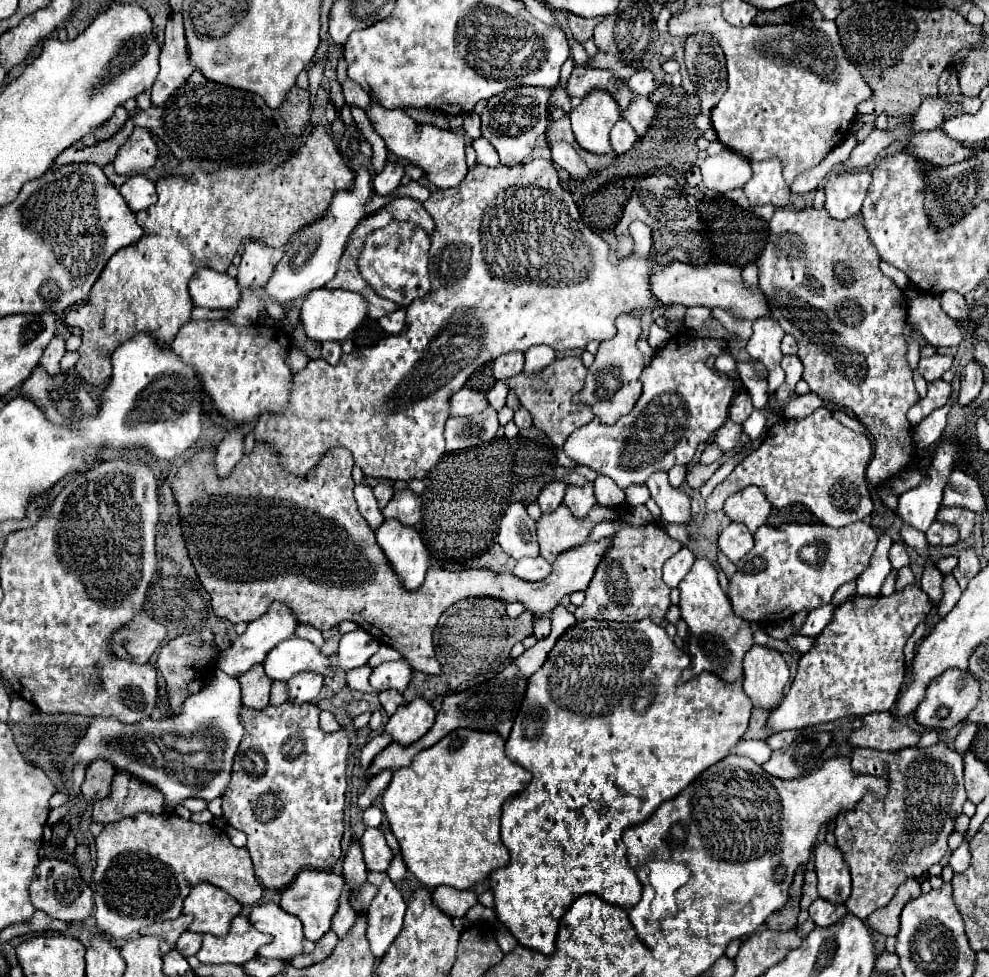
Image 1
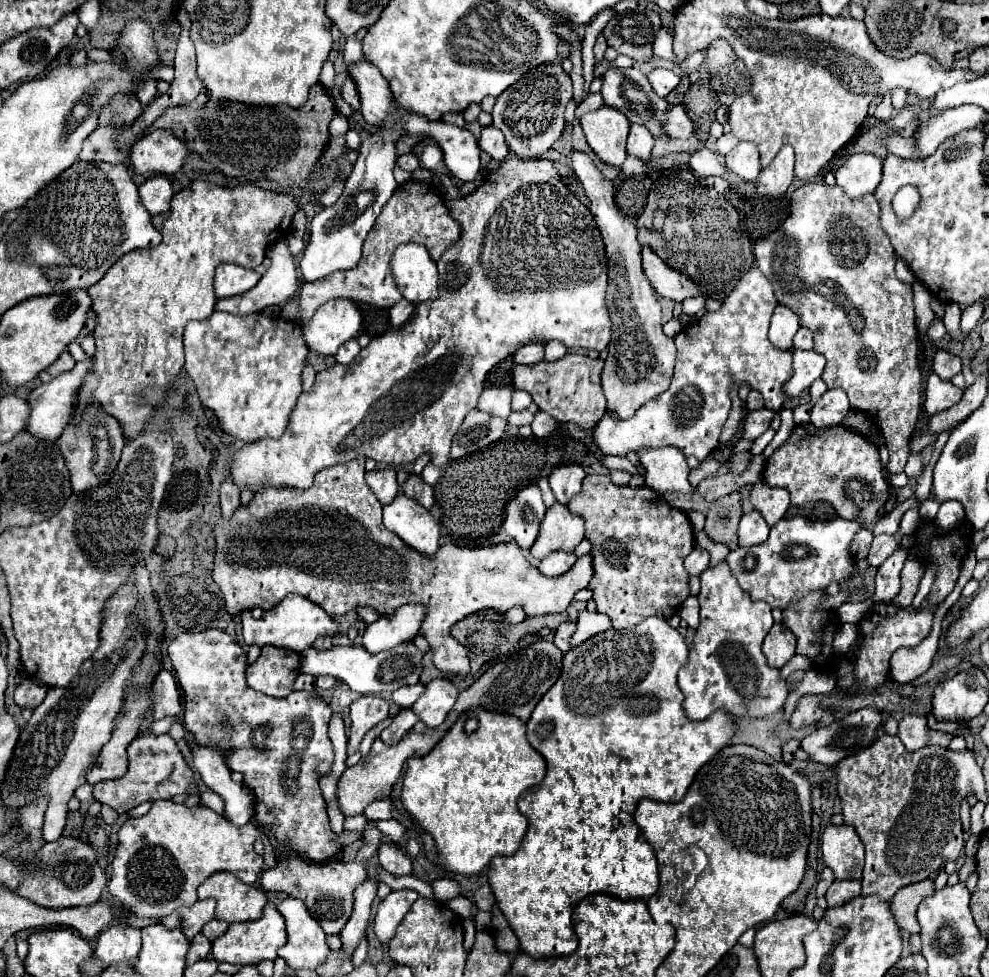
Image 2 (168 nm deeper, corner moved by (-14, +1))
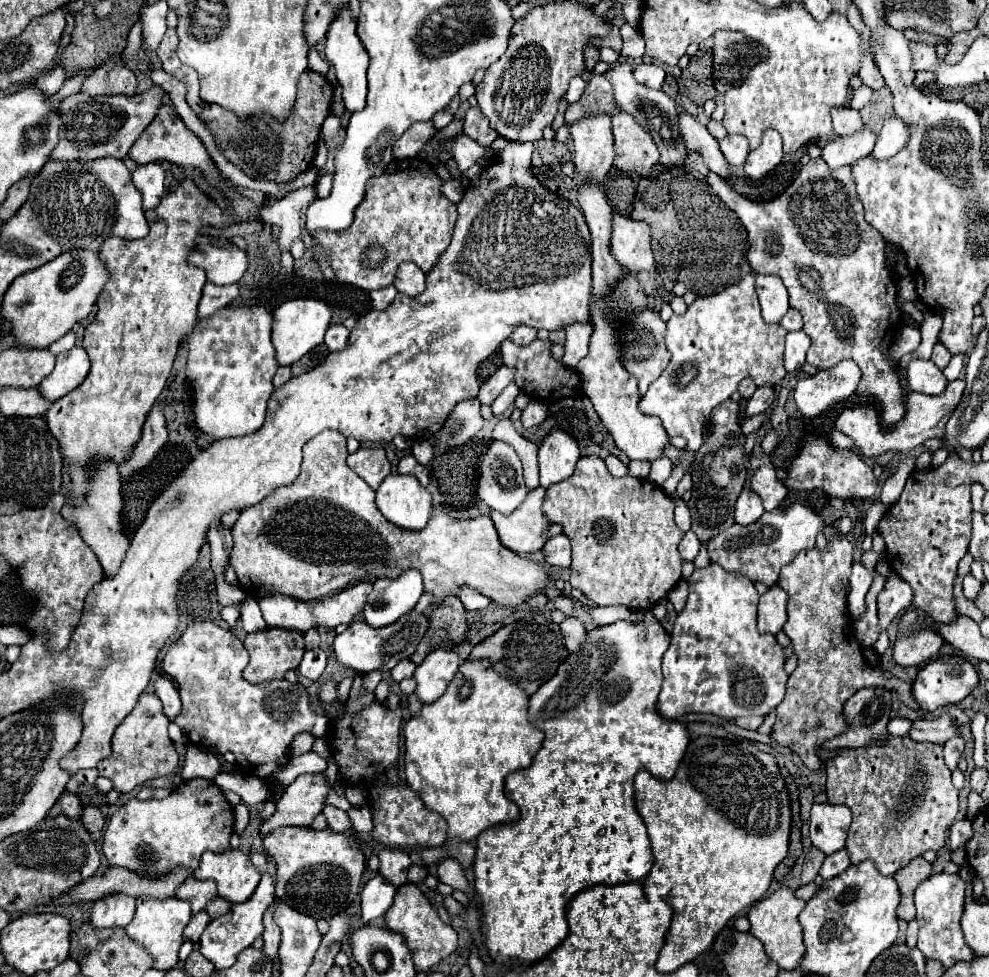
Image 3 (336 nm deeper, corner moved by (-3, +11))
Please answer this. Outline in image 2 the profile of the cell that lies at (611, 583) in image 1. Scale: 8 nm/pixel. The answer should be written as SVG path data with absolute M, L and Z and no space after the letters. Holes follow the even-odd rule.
M590 474L582 482L582 490L568 502L568 510L576 516L584 518L586 538L592 542L592 568L594 578L590 580L588 588L594 592L594 602L598 606L598 612L610 616L612 626L616 630L630 628L640 624L642 620L650 616L662 616L670 618L674 616L682 602L690 596L688 580L690 574L682 566L684 558L694 550L694 534L692 524L684 512L678 508L672 508L662 494L654 492L652 488L640 486L614 486L610 482L610 476L606 474Z

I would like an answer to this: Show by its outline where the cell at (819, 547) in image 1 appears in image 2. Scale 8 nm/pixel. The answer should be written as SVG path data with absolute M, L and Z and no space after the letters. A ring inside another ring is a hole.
M802 516L784 518L770 528L770 538L766 542L762 542L758 546L738 546L736 550L732 550L726 556L726 562L728 562L734 578L738 580L738 584L750 594L752 600L764 600L772 608L784 610L788 604L798 602L798 598L802 598L804 592L828 588L830 582L844 584L846 580L850 580L852 568L854 568L854 558L850 556L848 548L858 530L860 530L860 524L856 520L836 518L836 520L820 522L820 520L808 520ZM798 548L806 548L806 556L802 556Z

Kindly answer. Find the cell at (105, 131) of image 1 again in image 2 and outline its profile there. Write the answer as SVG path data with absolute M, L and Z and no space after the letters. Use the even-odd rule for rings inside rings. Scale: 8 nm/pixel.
M116 94L110 102L100 110L100 124L124 126L132 124L142 114L142 106L134 94Z

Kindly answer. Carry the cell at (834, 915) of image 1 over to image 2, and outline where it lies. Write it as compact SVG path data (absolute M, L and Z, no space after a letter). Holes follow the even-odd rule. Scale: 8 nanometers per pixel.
M836 880L826 892L826 900L828 906L834 906L844 904L846 900L852 900L858 894L860 894L860 880Z

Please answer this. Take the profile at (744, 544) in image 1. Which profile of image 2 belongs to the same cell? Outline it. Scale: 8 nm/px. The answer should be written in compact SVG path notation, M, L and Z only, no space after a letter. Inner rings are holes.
M752 510L752 512L744 514L740 520L740 528L738 528L740 546L756 546L756 544L766 542L768 532L770 532L770 528L768 528L766 520L762 518L762 514Z

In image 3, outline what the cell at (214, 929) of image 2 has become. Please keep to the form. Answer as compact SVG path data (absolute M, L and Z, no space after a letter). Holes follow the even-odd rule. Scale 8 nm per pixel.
M213 898L213 900L205 906L205 912L207 912L209 918L213 920L213 918L219 918L219 916L227 914L229 908L231 908L231 904L229 904L227 900L223 900L223 898Z

